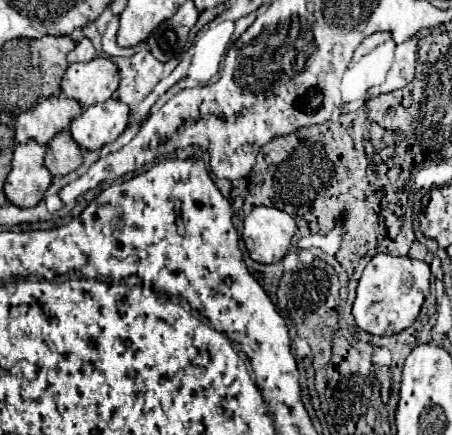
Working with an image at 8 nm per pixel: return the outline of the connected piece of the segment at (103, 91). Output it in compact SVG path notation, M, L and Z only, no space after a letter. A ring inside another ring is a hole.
M94 58L68 66L62 78L62 92L82 106L92 106L112 98L118 80L118 68L110 58Z

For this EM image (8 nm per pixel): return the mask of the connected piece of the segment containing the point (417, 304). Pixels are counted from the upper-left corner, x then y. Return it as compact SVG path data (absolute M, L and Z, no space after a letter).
M376 254L364 268L358 282L352 314L358 328L376 336L390 336L408 328L430 292L430 266L422 260L400 258L392 254Z

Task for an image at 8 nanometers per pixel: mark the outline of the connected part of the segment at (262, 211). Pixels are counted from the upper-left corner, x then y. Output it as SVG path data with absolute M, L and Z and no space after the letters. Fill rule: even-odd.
M258 206L244 220L242 240L254 262L274 264L284 258L294 234L296 222L290 214L278 208Z

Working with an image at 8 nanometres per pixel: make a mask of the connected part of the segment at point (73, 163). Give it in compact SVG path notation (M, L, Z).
M58 132L50 144L44 158L46 168L52 176L66 176L82 164L82 152L78 144L72 140L70 132Z

